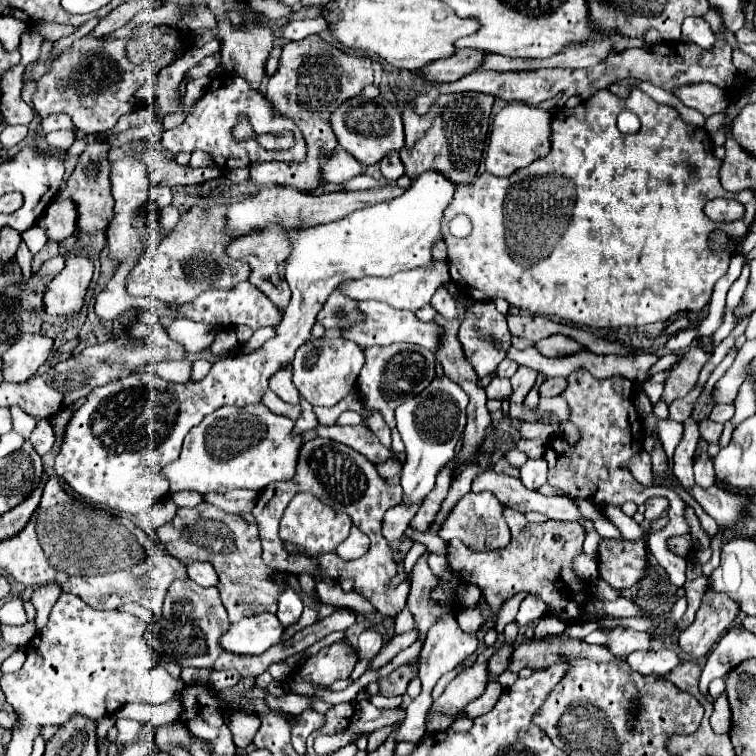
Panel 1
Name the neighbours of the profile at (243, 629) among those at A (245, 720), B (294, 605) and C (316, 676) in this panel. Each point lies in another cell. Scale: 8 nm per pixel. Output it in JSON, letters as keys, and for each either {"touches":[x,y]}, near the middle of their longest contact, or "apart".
{"A":"apart","B":{"touches":[279,621]},"C":"apart"}

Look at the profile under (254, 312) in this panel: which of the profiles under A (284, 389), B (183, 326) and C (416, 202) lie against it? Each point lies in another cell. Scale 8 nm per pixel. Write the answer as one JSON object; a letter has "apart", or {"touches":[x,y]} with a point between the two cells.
{"A":"apart","B":{"touches":[198,322]},"C":{"touches":[280,320]}}

